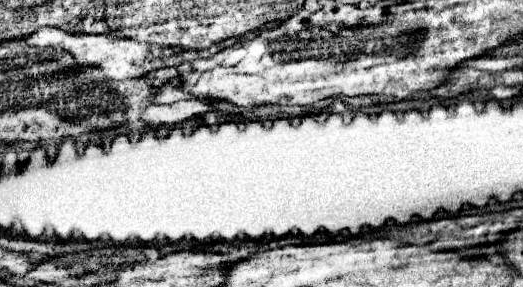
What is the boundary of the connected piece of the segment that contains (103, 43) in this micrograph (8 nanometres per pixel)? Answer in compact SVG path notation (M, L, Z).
M42 27L30 37L24 39L28 45L34 47L54 47L54 49L64 49L72 53L72 57L80 65L96 67L104 73L106 79L140 79L160 67L168 67L170 61L168 57L176 51L170 45L150 45L150 43L138 43L132 39L116 37L116 35L70 35L66 31L60 31L56 27Z

